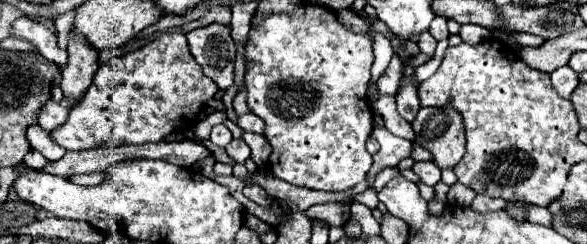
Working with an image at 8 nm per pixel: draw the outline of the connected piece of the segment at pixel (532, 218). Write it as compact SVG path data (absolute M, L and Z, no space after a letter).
M528 204L528 212L524 212L524 214L526 214L528 222L542 224L542 226L550 226L552 224L552 214L546 208L540 208L536 204Z

